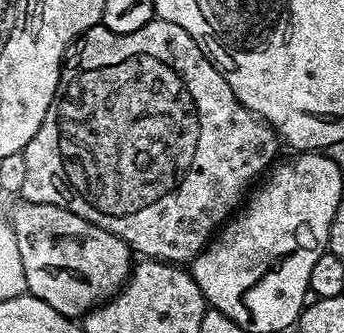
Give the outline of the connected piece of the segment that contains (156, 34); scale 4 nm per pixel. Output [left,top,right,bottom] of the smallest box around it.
[20,19,279,263]

